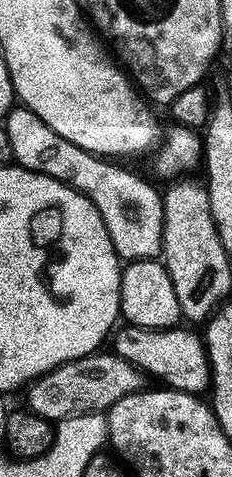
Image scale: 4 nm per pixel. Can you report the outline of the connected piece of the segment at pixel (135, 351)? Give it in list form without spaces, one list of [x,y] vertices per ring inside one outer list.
[[[128,325],[123,329],[114,335],[113,353],[118,358],[129,360],[129,364],[133,364],[138,370],[143,371],[148,379],[155,381],[156,378],[159,381],[156,383],[162,384],[164,387],[196,396],[206,395],[206,390],[208,393],[212,389],[211,361],[207,355],[204,339],[200,335],[198,338],[193,331],[183,330],[184,328],[142,330]]]

